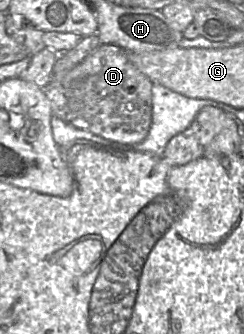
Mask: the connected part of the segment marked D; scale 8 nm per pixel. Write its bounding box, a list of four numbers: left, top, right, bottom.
[43,43,152,144]

